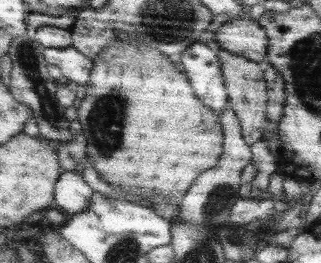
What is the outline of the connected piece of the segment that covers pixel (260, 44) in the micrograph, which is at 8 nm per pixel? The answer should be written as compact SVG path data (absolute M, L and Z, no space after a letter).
M241 16L223 23L214 33L219 49L258 63L267 55L264 30L252 19Z

